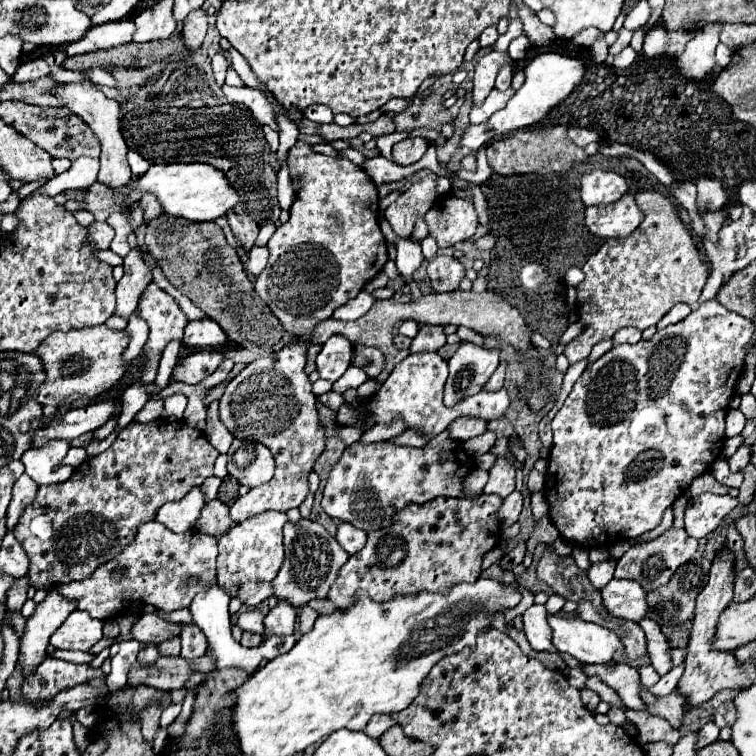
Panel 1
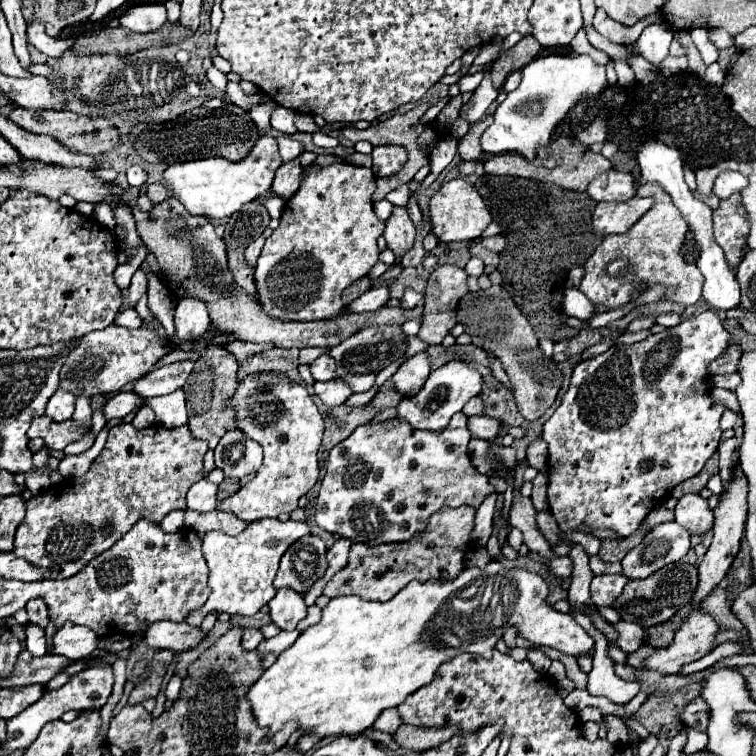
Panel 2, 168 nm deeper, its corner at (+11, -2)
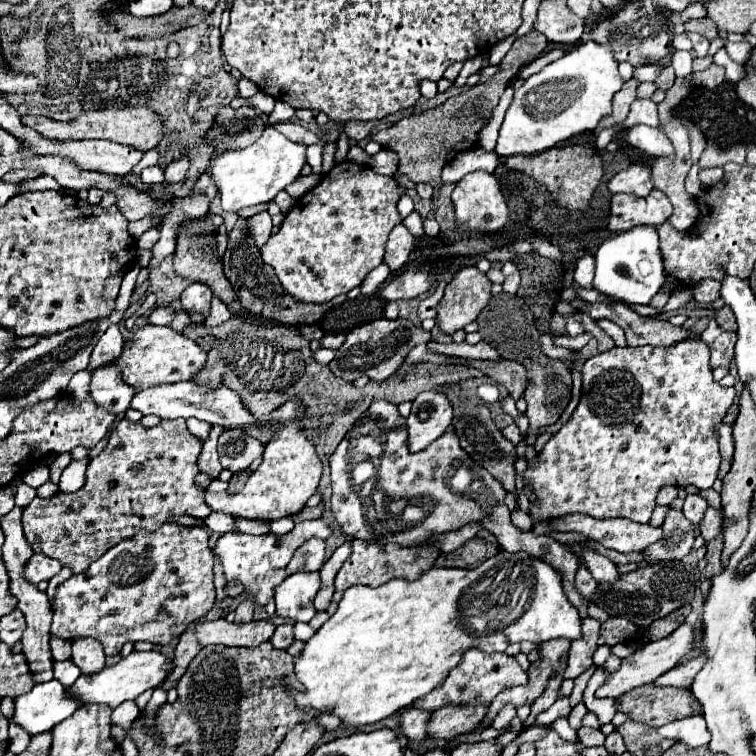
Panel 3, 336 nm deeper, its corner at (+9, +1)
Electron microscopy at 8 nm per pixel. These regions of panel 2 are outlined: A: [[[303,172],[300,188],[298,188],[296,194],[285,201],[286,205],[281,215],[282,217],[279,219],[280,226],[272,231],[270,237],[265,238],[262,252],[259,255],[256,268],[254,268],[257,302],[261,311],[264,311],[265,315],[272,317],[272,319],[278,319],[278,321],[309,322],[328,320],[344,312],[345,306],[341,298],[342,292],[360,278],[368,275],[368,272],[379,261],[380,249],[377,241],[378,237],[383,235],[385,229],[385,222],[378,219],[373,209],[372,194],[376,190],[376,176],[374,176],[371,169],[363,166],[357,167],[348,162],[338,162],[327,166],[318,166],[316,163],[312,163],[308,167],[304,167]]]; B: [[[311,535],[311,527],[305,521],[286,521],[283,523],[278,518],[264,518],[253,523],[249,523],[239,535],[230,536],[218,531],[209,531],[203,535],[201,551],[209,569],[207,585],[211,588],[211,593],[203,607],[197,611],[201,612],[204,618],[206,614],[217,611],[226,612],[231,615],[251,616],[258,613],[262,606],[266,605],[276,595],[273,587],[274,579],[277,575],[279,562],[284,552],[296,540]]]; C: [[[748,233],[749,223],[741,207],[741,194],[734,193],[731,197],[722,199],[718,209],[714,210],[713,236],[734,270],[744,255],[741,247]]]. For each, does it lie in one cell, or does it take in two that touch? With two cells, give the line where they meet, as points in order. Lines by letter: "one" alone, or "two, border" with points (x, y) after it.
A: one
B: one
C: one

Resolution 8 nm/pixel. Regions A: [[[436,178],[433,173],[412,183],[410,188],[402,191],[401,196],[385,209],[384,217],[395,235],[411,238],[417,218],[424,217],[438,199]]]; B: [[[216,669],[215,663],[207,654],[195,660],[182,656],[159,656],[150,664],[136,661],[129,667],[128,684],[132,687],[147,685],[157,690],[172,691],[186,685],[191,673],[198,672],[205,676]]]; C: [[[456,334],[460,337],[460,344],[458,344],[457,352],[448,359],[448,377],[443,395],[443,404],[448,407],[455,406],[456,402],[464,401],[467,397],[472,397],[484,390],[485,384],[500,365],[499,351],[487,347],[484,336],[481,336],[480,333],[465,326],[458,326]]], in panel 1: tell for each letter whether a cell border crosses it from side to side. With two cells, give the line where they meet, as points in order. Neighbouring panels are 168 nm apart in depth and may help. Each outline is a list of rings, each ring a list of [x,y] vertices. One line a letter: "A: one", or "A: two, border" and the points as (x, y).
A: one
B: one
C: two, border (460, 342), (468, 341), (486, 347)

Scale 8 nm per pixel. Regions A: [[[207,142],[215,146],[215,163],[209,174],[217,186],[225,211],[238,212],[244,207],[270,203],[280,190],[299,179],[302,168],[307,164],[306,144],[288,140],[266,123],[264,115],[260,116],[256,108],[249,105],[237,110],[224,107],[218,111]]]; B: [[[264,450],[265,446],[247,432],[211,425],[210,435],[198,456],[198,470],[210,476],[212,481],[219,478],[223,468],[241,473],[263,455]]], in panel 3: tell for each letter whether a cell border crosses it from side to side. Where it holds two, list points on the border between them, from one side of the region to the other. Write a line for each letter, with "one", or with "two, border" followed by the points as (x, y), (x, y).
A: two, border (267, 124), (257, 139), (246, 147), (216, 152)
B: two, border (224, 429), (219, 434), (216, 442), (218, 459), (223, 467)

